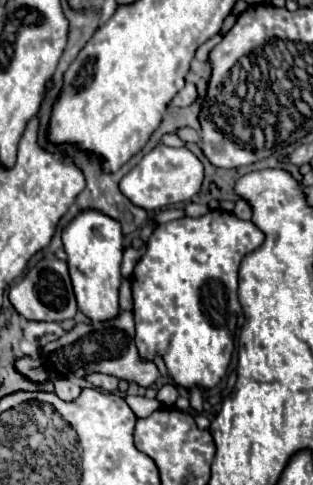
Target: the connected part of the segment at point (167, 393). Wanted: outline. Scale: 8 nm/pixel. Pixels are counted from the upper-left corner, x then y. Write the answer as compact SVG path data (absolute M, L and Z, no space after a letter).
M164 384L164 386L158 390L156 398L158 398L158 402L162 402L162 404L168 406L168 408L174 406L174 402L176 402L176 398L178 398L176 386L172 386L172 384Z

